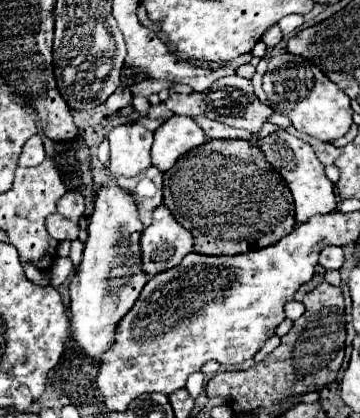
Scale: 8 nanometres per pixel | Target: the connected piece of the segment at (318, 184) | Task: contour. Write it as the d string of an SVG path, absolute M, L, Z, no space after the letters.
M277 129L275 133L263 137L257 141L261 153L265 159L279 171L279 175L285 179L287 187L293 193L295 199L295 219L297 223L305 223L313 215L325 215L331 213L337 207L337 197L335 197L335 187L329 181L329 177L323 171L323 163L315 157L313 149L301 141L299 137L291 135L285 129Z

